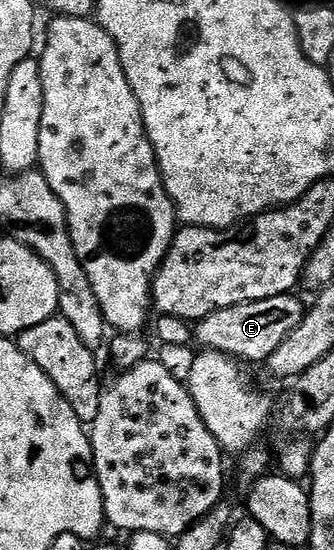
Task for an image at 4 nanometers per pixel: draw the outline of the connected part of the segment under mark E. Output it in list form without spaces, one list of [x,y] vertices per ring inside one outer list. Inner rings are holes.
[[[294,293],[282,294],[269,300],[253,300],[213,312],[194,323],[194,341],[203,350],[216,350],[244,363],[266,363],[268,356],[277,352],[277,344],[281,344],[281,340],[285,340],[285,336],[289,336],[297,324],[301,324],[305,302],[303,306],[302,300],[295,297]]]

